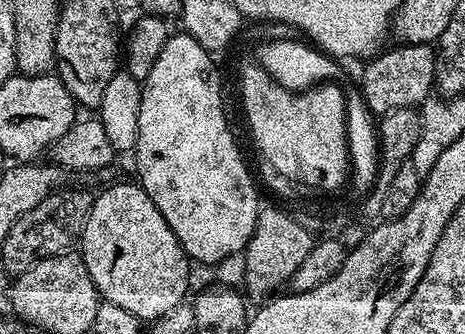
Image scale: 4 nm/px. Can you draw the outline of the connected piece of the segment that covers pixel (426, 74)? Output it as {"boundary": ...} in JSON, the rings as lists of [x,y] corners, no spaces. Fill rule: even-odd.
{"boundary":[[[407,43],[394,46],[398,47],[384,52],[383,55],[375,54],[369,60],[371,63],[362,71],[360,90],[363,101],[366,102],[368,110],[378,117],[396,109],[417,108],[431,98],[436,87],[434,81],[436,51],[431,44]]]}

